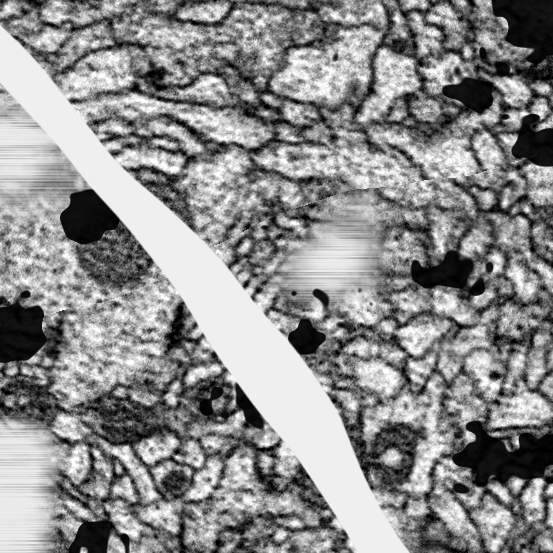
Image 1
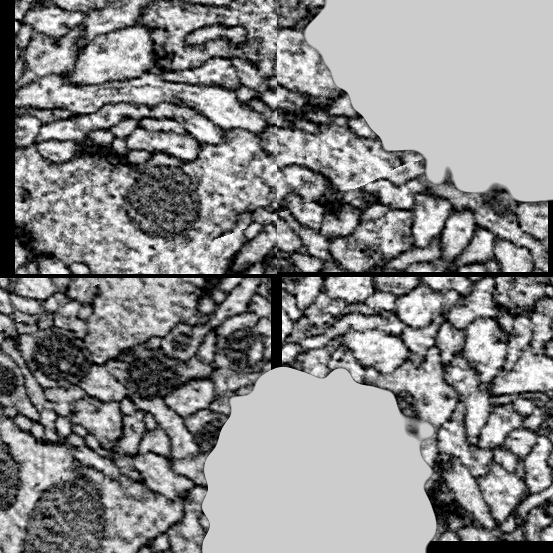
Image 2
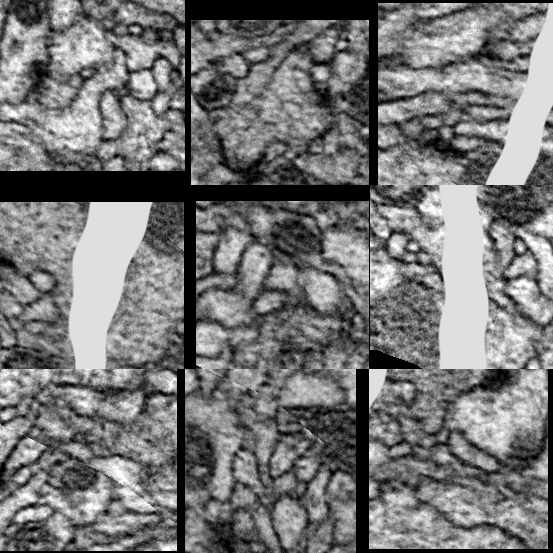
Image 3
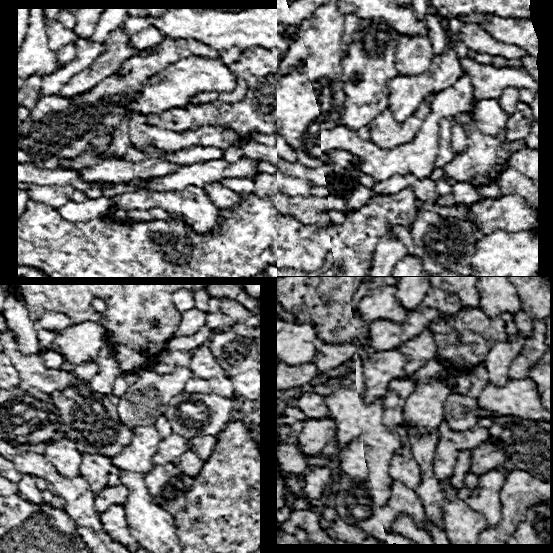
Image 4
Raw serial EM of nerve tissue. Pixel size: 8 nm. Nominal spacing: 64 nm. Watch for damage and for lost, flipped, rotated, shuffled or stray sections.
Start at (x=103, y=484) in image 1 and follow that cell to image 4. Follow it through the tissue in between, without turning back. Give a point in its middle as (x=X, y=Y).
(x=95, y=469)

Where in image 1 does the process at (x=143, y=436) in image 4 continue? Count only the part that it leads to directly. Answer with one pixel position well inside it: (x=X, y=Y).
(x=156, y=448)

